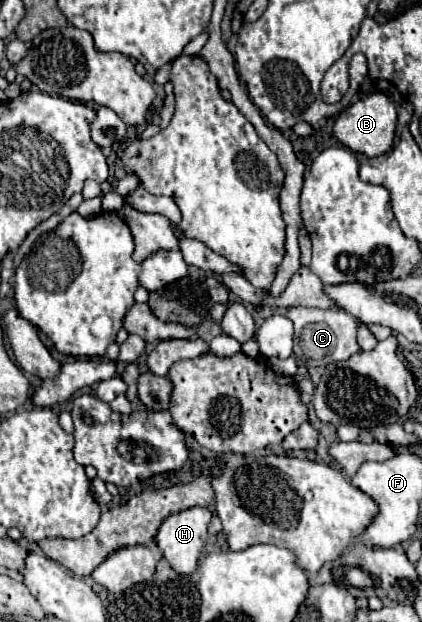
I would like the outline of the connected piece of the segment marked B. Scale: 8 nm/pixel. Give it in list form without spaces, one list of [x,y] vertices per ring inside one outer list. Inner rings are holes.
[[[380,91],[368,93],[364,97],[360,97],[358,101],[354,101],[348,109],[344,109],[332,127],[334,137],[348,149],[362,153],[366,157],[378,157],[384,155],[394,141],[394,133],[396,133],[396,107],[392,103],[392,99]]]

